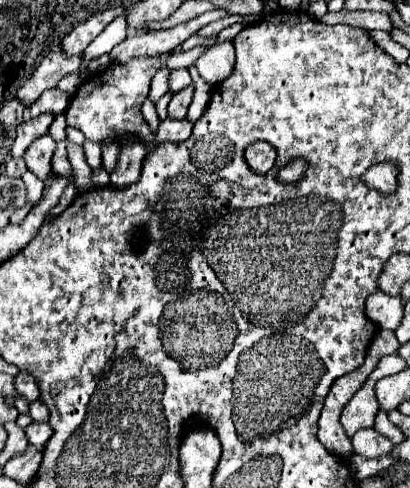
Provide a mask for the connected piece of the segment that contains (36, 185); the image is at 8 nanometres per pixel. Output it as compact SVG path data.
M26 171L24 175L22 175L22 179L24 179L24 183L26 183L26 189L28 189L28 201L32 203L32 205L36 205L38 201L40 201L40 195L42 195L42 189L44 189L44 183L42 183L42 179L38 179L32 171Z

